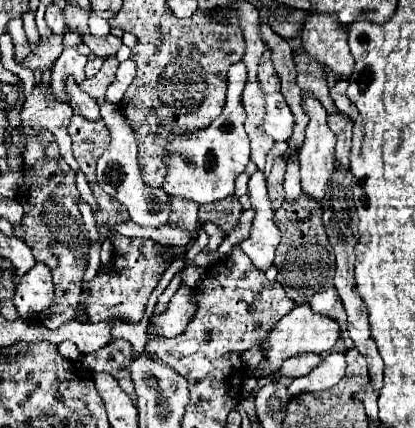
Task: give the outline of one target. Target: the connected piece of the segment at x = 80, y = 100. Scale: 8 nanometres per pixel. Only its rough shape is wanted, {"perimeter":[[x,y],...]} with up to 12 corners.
{"perimeter":[[66,81],[74,113],[88,121],[102,119],[96,99],[74,81]]}

